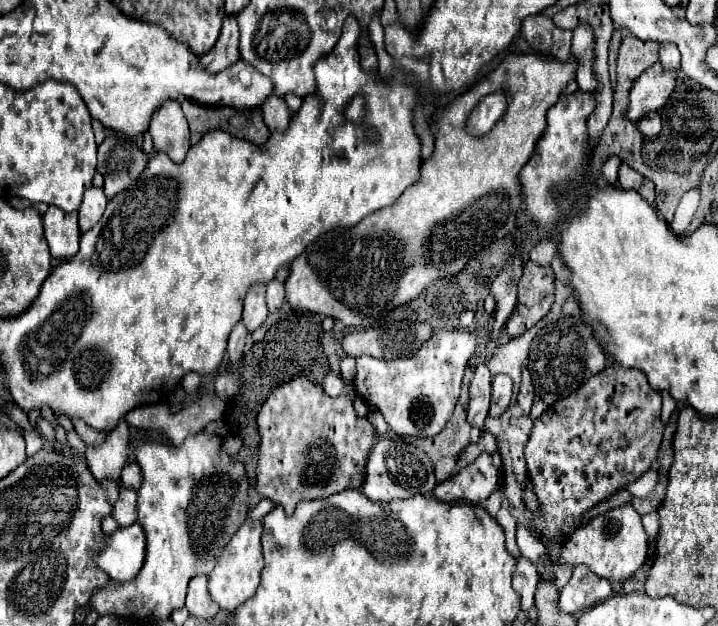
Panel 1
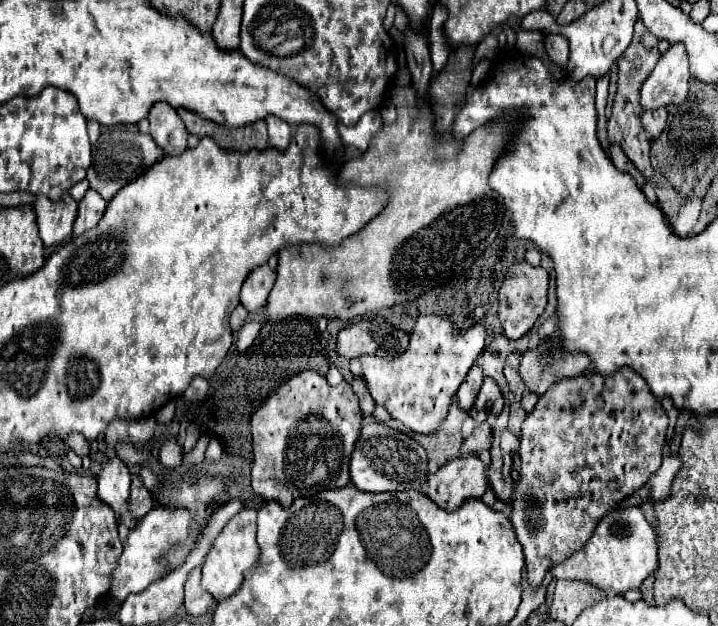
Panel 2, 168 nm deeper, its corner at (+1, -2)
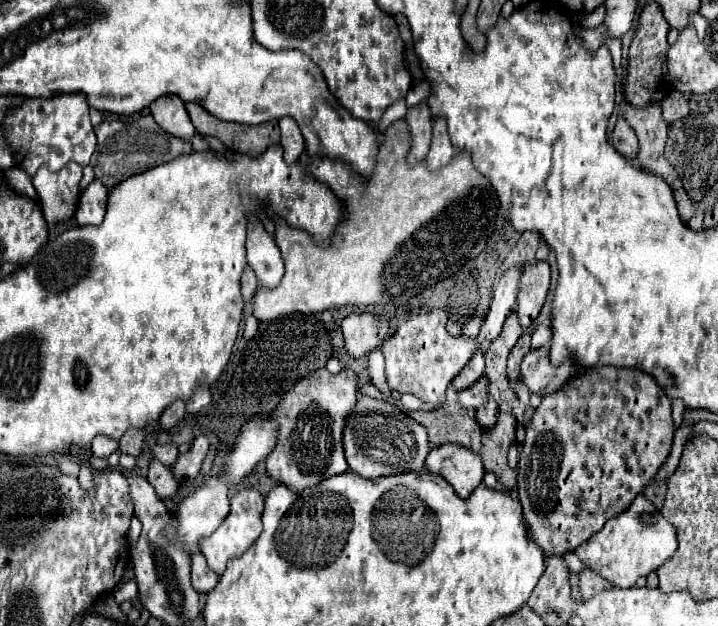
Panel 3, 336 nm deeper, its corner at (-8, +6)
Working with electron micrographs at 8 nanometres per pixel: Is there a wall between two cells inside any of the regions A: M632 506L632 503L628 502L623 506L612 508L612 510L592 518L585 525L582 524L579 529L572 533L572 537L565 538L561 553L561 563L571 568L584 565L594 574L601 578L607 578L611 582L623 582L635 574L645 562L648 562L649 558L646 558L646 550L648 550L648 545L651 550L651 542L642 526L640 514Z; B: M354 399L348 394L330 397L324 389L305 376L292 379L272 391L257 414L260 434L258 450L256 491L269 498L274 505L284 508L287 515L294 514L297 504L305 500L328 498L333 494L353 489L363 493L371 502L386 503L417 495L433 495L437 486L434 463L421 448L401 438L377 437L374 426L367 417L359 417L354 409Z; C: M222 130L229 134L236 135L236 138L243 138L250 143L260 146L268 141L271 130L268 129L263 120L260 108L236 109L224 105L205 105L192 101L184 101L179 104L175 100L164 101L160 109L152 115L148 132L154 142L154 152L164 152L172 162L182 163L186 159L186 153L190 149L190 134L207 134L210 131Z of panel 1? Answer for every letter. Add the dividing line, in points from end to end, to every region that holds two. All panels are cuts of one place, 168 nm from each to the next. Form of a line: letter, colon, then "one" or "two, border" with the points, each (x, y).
A: one
B: two, border (378, 438), (371, 447), (364, 465), (364, 481), (361, 491)
C: two, border (181, 104), (182, 113), (190, 133)

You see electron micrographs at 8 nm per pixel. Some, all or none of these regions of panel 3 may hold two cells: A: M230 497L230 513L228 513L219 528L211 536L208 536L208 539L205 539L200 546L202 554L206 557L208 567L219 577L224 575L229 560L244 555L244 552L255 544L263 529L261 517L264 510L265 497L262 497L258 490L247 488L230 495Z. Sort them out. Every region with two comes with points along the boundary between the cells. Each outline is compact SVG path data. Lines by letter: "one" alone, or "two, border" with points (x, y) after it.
A: one

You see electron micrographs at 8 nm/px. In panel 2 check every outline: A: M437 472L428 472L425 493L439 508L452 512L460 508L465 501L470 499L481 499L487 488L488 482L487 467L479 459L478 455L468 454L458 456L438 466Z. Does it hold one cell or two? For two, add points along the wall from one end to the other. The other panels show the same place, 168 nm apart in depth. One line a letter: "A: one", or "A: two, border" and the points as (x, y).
A: one

